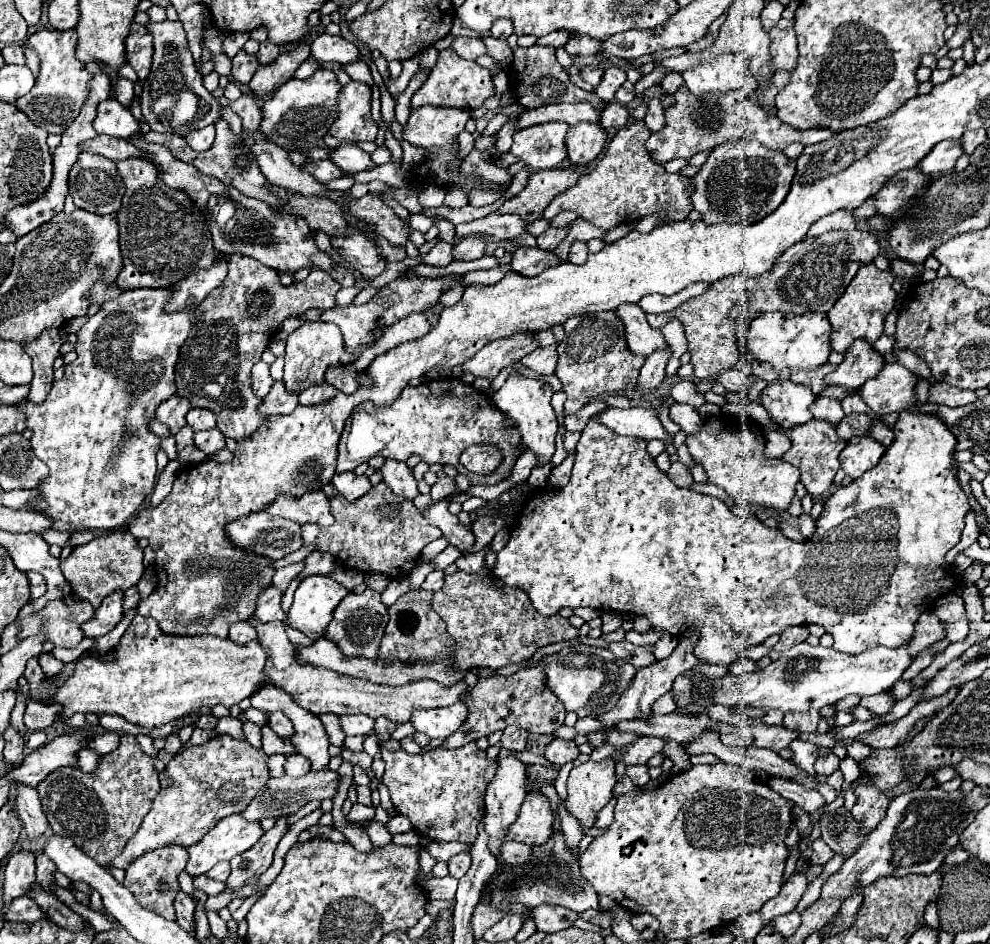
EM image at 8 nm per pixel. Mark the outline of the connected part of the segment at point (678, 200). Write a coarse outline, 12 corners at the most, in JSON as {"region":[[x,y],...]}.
{"region":[[631,121],[595,171],[543,211],[573,209],[609,231],[651,213],[683,221],[689,177],[655,163]]}

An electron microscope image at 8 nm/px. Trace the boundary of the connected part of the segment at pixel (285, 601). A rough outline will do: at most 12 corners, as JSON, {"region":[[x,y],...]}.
{"region":[[293,579],[283,596],[281,606],[286,614],[294,592],[302,579]]}

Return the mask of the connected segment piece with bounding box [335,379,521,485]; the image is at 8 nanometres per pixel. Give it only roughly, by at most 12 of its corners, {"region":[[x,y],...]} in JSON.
{"region":[[459,379],[405,387],[389,407],[365,401],[339,439],[335,473],[373,455],[457,467],[469,445],[499,447],[499,483],[521,435]]}

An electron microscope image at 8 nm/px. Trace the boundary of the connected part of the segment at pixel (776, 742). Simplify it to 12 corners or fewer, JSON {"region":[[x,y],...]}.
{"region":[[755,725],[755,747],[783,749],[797,735],[783,727]]}

